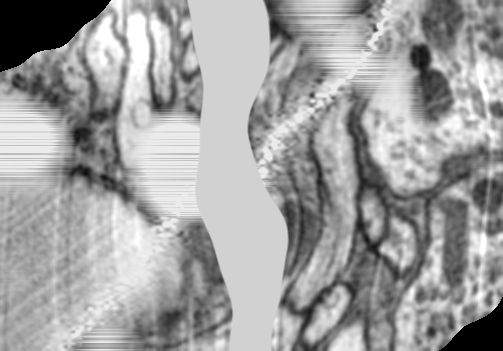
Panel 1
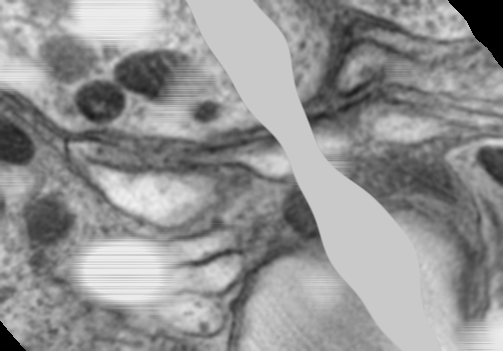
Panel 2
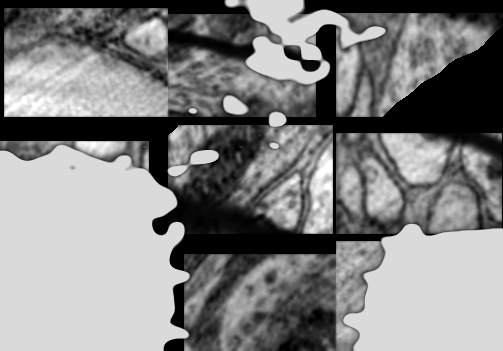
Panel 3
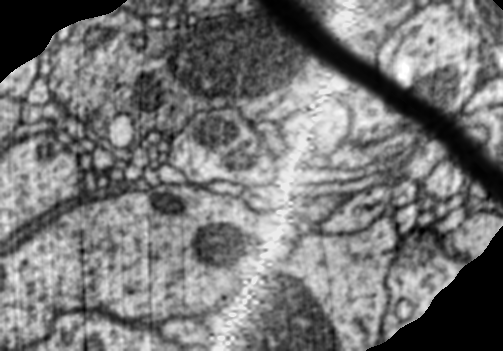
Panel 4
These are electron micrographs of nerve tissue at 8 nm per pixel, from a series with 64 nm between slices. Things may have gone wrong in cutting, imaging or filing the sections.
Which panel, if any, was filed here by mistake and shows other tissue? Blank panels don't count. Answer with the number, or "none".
4

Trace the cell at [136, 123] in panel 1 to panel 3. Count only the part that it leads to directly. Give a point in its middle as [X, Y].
[349, 191]

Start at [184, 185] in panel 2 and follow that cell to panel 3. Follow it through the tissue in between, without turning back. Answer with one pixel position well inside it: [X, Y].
[420, 161]

